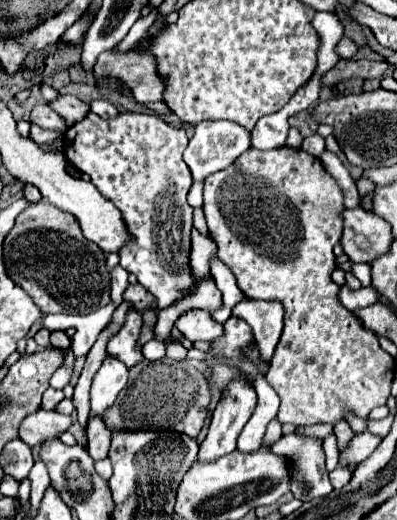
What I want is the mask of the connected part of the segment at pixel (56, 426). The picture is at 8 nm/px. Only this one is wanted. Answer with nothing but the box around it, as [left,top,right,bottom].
[19,408,71,446]

